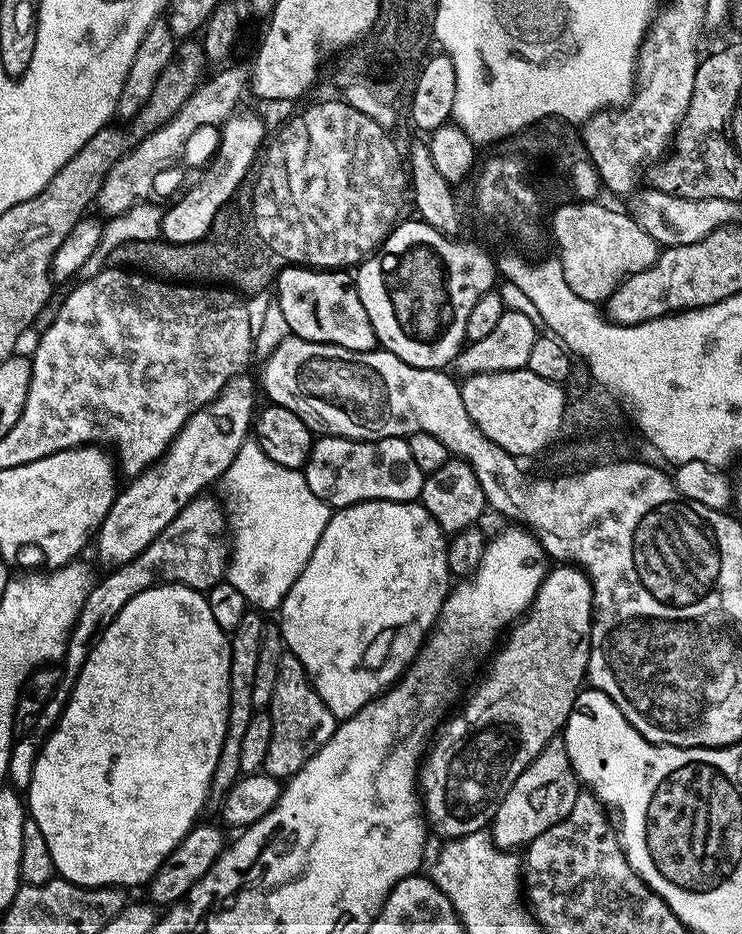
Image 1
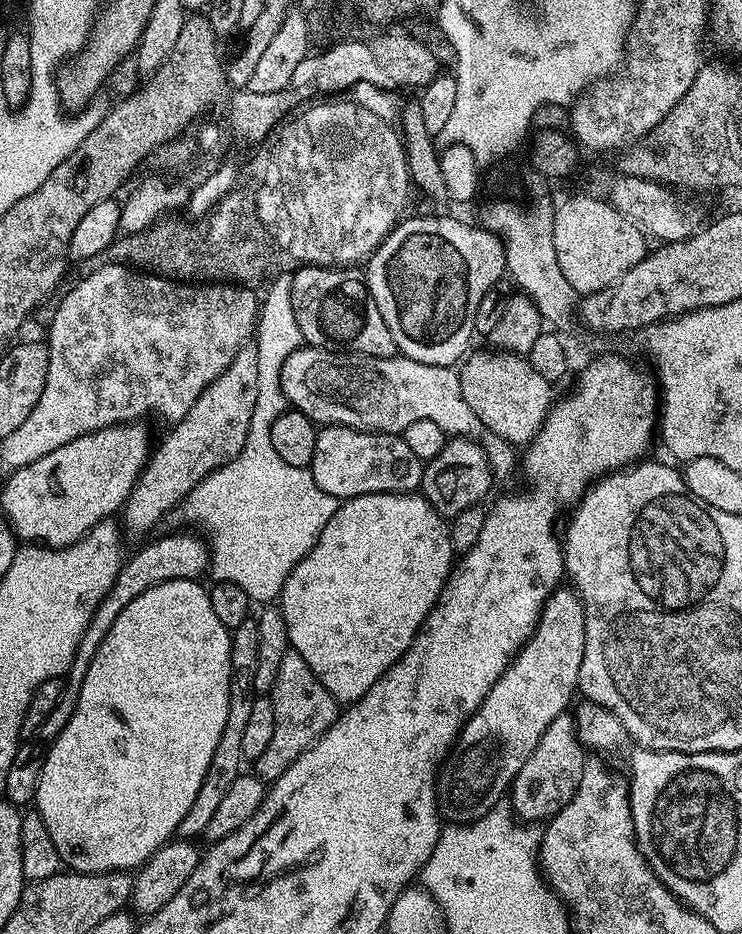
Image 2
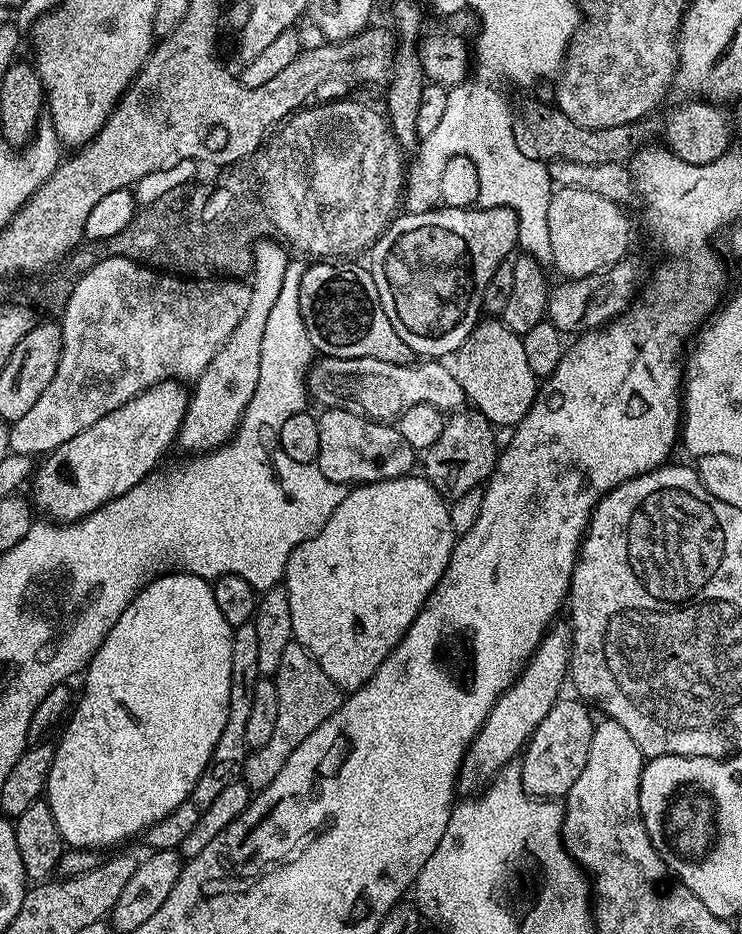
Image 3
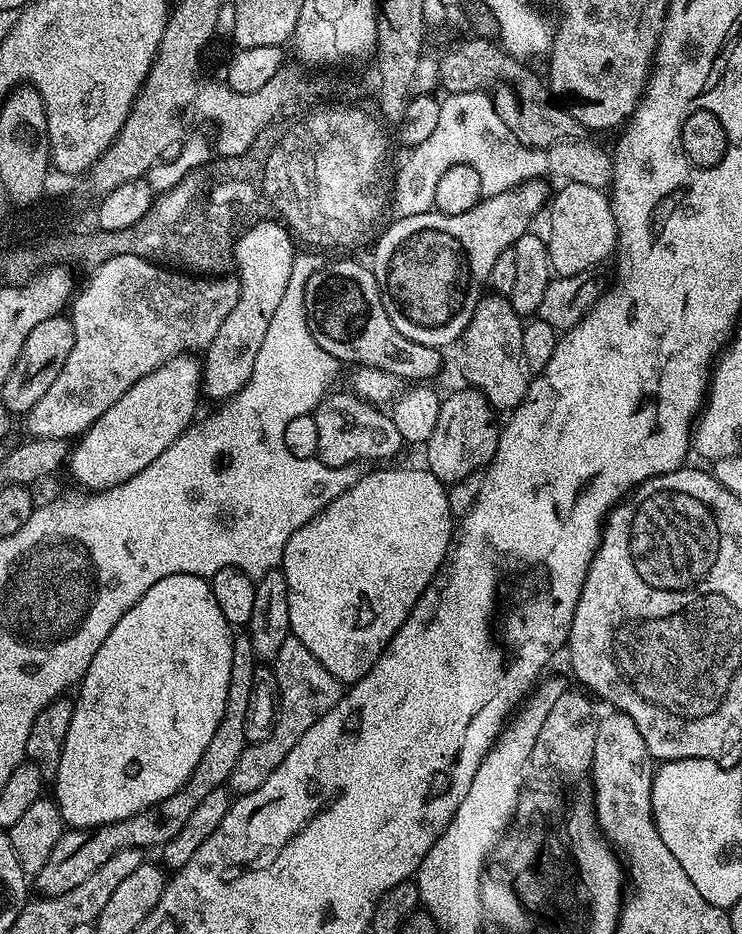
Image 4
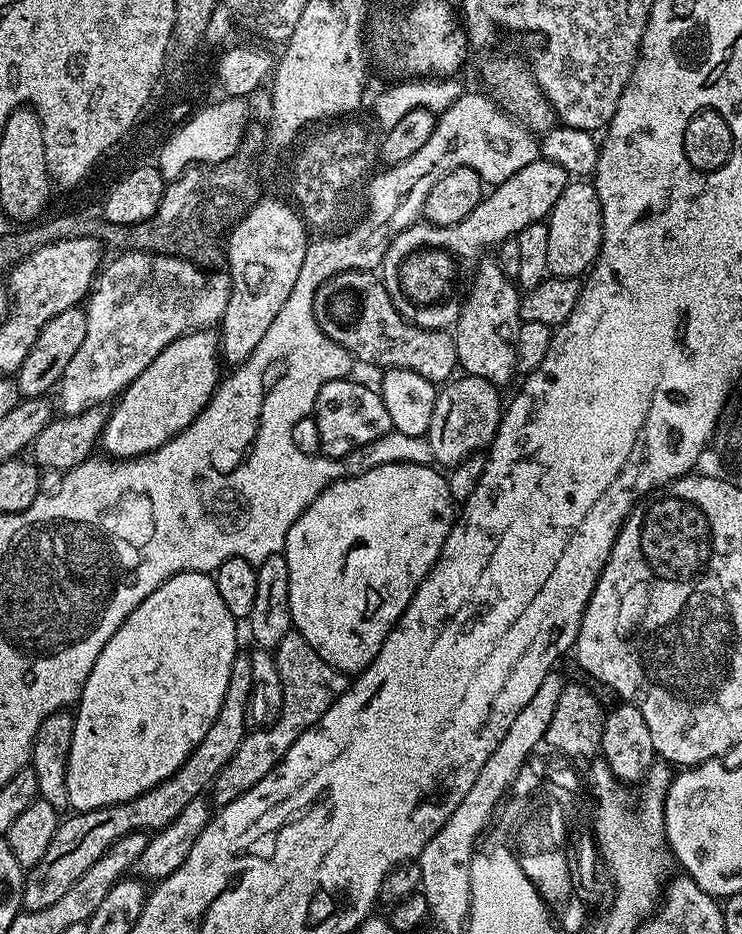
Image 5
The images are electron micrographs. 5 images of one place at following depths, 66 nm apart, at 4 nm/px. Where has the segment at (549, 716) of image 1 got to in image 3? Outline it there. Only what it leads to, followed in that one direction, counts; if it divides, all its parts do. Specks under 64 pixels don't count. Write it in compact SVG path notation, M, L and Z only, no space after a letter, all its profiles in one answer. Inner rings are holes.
M559 626L549 628L542 642L536 647L536 653L529 658L528 667L497 698L486 722L482 722L478 734L472 739L472 745L468 747L468 752L460 764L458 784L463 791L465 788L468 794L472 794L491 784L492 779L506 765L513 763L523 753L538 722L542 722L542 718L550 714L556 701L561 699L560 687L566 684L571 659L569 629Z

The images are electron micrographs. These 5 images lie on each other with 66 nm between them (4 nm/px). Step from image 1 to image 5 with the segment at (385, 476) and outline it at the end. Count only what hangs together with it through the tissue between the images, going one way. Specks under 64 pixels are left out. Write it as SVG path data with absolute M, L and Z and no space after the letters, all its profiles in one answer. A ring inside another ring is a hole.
M353 378L331 380L318 390L314 419L318 426L320 452L328 458L339 458L350 454L363 444L374 442L379 436L393 431L390 414L386 414L386 406L382 402L379 391L375 387L367 388Z

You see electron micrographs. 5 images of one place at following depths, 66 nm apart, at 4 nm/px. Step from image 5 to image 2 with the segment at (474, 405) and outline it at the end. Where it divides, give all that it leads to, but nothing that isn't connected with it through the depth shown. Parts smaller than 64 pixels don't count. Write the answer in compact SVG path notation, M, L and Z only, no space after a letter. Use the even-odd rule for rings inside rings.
M452 438L433 460L424 464L419 491L441 518L454 518L462 514L462 510L477 507L491 484L494 484L494 477L483 448L472 438Z

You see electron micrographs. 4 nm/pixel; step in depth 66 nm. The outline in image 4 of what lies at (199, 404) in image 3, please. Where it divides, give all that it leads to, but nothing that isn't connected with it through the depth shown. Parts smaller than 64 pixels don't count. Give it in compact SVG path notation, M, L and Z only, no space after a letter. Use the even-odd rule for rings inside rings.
M272 218L260 219L237 237L234 268L240 281L240 300L234 304L226 322L222 322L222 330L214 334L203 353L202 392L207 399L209 396L215 402L226 402L238 394L238 390L246 386L250 374L254 374L258 349L262 347L278 305L282 303L282 294L286 294L290 270L294 270L298 249L292 242L292 232Z

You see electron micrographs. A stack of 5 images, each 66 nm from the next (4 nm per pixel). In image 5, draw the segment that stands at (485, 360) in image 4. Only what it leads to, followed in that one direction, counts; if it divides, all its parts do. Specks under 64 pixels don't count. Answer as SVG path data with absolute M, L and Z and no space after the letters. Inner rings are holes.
M481 259L477 269L470 277L466 295L460 306L460 316L454 325L454 339L456 342L457 365L467 375L486 378L497 386L504 386L516 372L516 339L521 326L520 298L521 289L514 283L513 277L502 274L502 270L496 265L495 259Z

